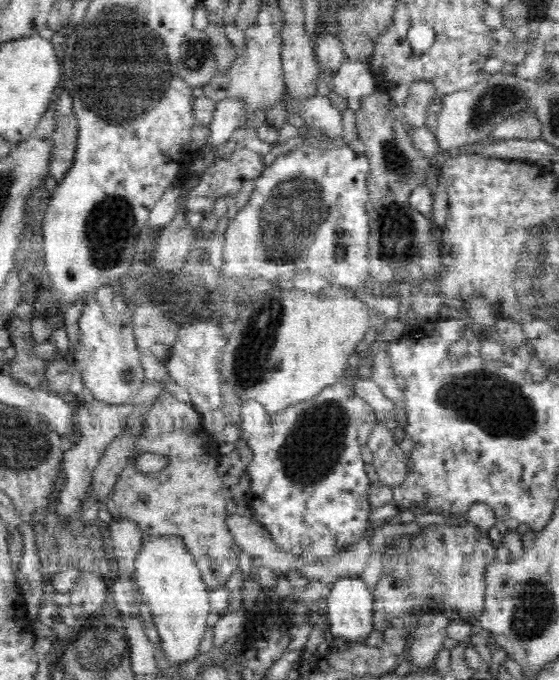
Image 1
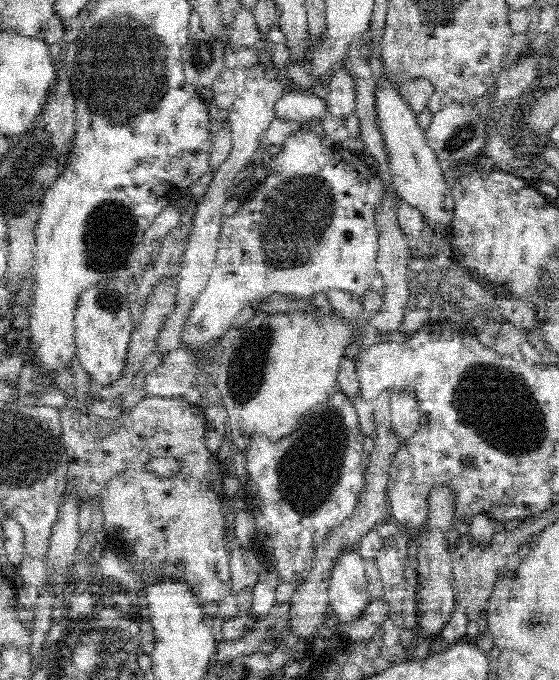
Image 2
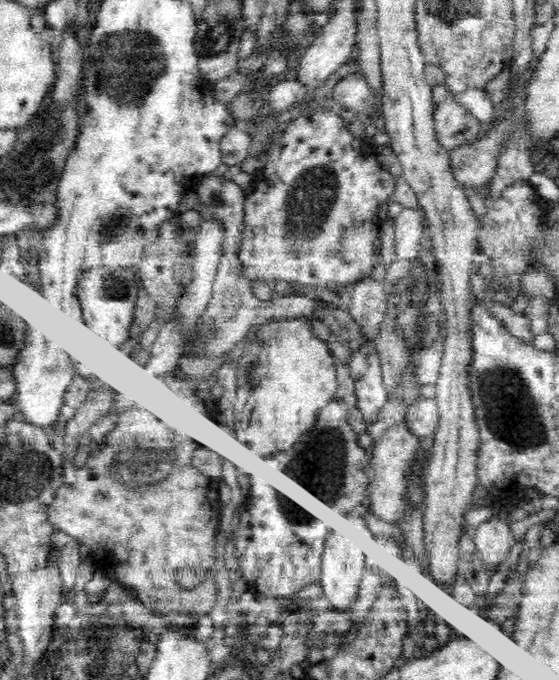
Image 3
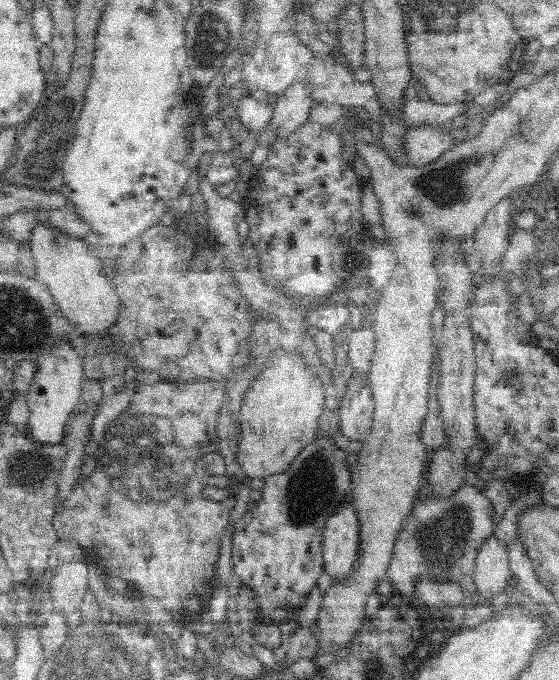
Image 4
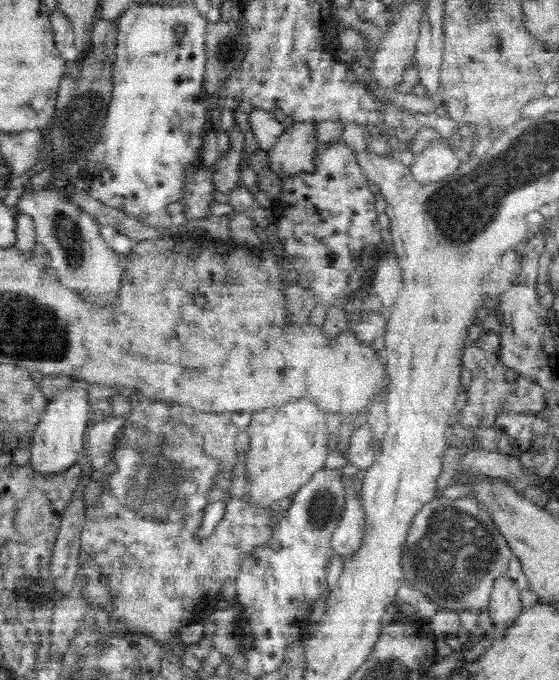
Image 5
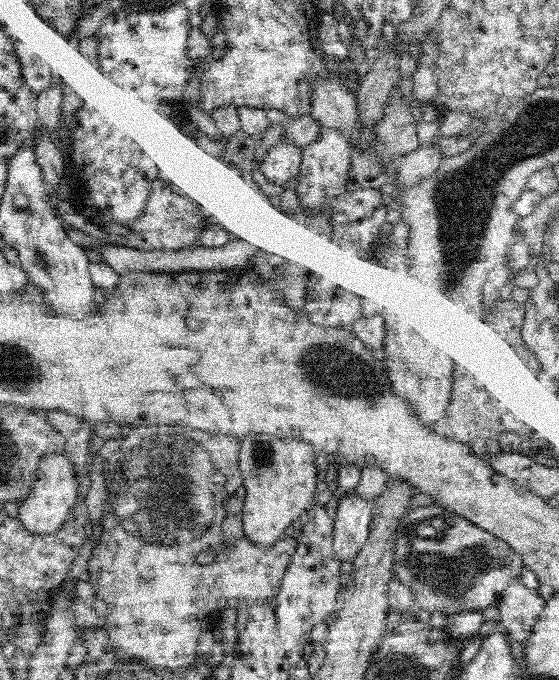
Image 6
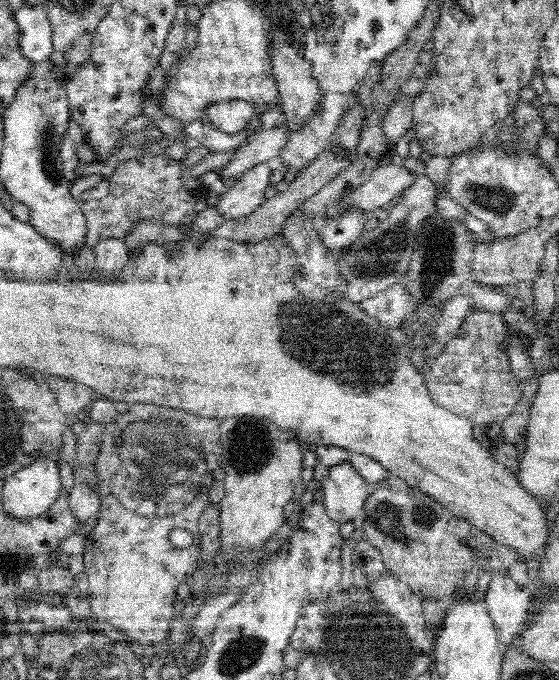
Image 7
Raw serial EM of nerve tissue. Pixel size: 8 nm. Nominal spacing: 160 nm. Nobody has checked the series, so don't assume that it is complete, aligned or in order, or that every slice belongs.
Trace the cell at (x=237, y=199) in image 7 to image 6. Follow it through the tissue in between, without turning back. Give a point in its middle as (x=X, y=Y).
(x=283, y=163)

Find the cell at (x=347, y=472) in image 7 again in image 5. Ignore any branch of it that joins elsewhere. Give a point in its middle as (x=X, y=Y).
(x=350, y=532)

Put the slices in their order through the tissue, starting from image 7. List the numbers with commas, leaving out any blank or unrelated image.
7, 6, 5, 4, 3, 2, 1

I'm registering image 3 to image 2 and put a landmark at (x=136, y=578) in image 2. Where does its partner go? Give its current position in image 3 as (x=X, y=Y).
(x=131, y=585)

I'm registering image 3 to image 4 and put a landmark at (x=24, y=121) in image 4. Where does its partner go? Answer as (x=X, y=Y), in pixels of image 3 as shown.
(x=29, y=115)

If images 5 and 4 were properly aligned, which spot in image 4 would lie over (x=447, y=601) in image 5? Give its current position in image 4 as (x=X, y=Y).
(x=438, y=586)

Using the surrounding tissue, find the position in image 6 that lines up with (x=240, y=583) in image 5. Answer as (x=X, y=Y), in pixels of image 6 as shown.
(x=246, y=599)

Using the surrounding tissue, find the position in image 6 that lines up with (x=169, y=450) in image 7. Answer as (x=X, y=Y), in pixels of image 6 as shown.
(x=184, y=474)

